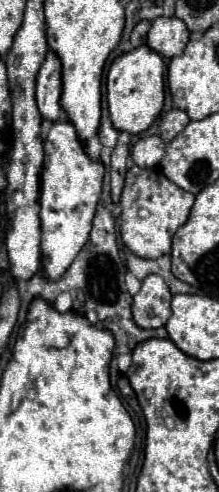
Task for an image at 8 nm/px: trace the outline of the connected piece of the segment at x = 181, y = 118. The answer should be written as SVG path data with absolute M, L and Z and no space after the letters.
M171 109L169 113L165 113L161 117L161 123L159 123L159 135L163 137L165 143L169 143L179 131L185 129L185 125L189 123L189 117L185 111L181 109Z

